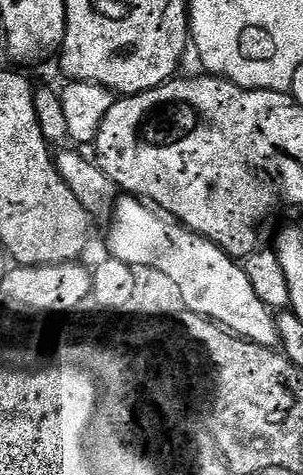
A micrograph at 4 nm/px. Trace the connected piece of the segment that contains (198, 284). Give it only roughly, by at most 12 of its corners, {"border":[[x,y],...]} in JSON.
{"border":[[129,195],[109,256],[164,272],[187,310],[273,349],[275,314],[207,237]]}

